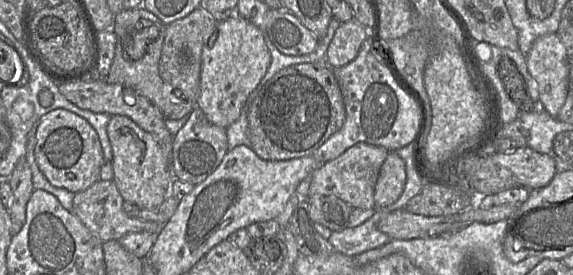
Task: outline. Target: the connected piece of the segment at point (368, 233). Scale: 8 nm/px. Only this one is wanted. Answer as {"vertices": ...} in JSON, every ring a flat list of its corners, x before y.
{"vertices":[[377,210,370,219,355,228,347,227,332,232,328,241,336,251,350,257,379,248,391,240,387,234,378,229,379,222,388,213]]}

